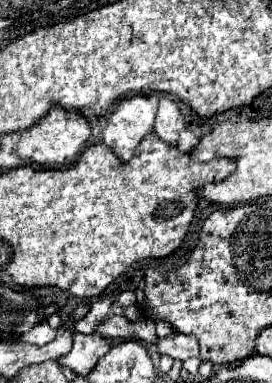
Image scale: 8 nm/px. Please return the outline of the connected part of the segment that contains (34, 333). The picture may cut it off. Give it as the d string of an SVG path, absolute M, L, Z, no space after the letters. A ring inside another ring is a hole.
M41 323L41 325L37 325L35 329L31 329L29 333L21 335L21 339L23 339L23 341L27 341L27 343L33 343L33 345L45 345L45 343L53 341L57 333L59 333L57 329L49 327L47 323Z

